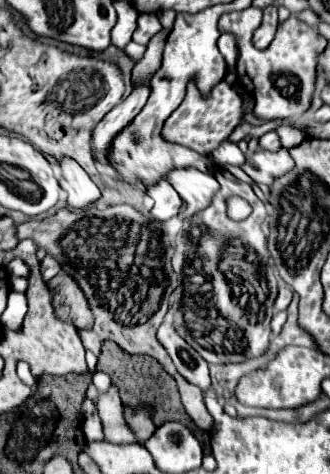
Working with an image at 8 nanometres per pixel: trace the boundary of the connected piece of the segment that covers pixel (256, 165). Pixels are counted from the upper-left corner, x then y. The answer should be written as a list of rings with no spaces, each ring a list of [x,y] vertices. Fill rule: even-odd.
[[[285,148],[277,152],[267,152],[267,150],[257,150],[255,154],[247,156],[245,164],[241,170],[253,178],[255,184],[273,184],[273,178],[279,178],[281,174],[287,174],[293,168],[293,158]]]

